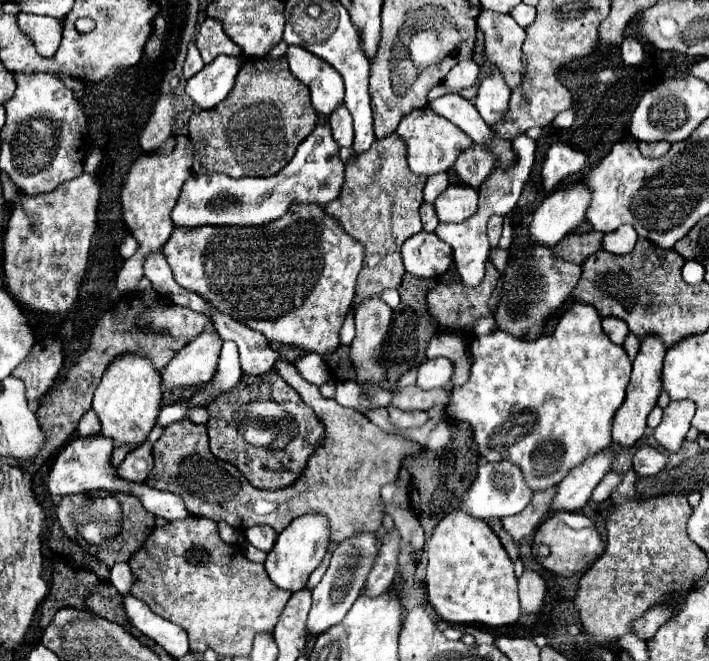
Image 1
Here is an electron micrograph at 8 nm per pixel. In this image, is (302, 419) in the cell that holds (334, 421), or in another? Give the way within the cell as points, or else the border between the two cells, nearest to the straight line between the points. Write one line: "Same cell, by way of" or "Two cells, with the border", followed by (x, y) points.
Two cells, with the border (302, 474), (308, 460), (323, 444), (325, 426), (316, 416), (314, 409), (304, 404), (300, 394), (289, 384), (286, 384), (277, 371)

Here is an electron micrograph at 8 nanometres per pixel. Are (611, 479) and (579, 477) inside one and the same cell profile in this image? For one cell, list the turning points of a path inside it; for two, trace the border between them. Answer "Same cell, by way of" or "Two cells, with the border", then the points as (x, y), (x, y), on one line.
Two cells, with the border (591, 501), (591, 495), (594, 491), (594, 488), (596, 488), (596, 486), (600, 483), (600, 480), (602, 480), (602, 478), (610, 471)

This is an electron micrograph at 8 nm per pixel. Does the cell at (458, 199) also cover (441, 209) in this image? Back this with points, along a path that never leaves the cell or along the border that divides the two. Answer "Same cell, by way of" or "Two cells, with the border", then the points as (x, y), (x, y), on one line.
Same cell, by way of (449, 205)

